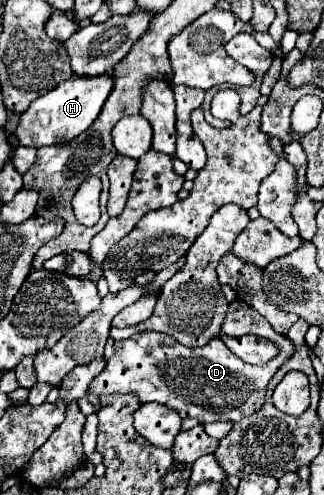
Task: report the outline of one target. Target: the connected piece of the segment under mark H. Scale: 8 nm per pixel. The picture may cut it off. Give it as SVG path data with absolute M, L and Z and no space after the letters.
M105 73L99 77L71 77L51 89L47 95L35 99L31 107L21 115L17 125L17 139L25 147L43 147L55 143L67 143L87 131L91 123L101 113L103 103L107 101L113 89L113 75Z

